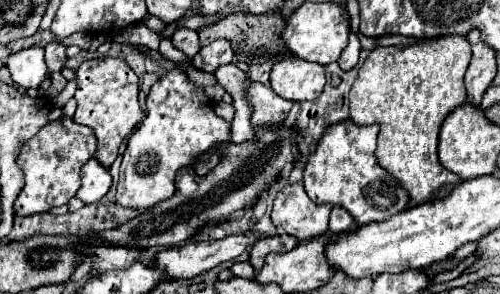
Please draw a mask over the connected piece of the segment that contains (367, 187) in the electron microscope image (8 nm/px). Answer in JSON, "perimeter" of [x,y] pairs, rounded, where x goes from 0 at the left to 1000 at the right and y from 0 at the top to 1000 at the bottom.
{"perimeter":[[[702,405],[662,425],[650,446],[650,466],[634,486],[634,507],[606,582],[614,663],[630,690],[658,690],[694,711],[714,765],[770,752],[806,718],[818,690],[814,650],[794,622],[794,609],[766,582],[750,541],[754,452],[754,425],[718,432]]]}

